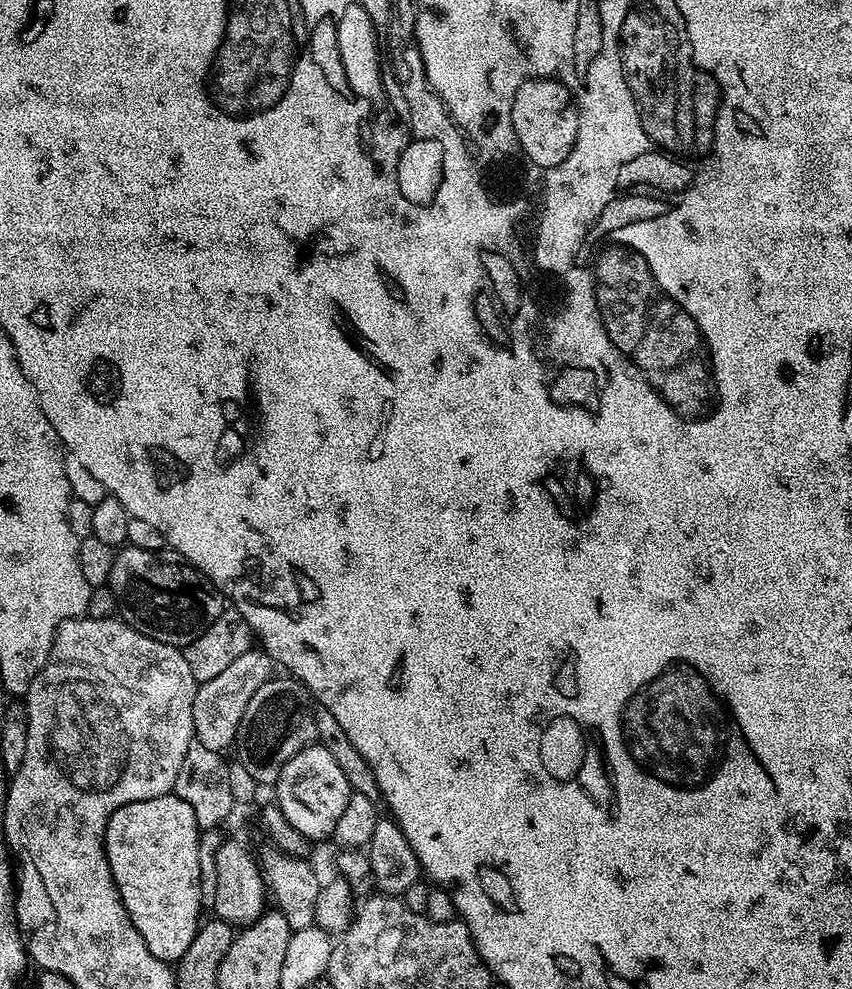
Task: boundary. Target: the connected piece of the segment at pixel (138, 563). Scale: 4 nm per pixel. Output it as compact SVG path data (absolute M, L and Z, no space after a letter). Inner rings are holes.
M124 546L116 552L107 587L116 599L119 619L163 644L186 646L206 630L214 618L226 611L225 597L207 578L175 552L138 550ZM165 555L165 556L164 556Z

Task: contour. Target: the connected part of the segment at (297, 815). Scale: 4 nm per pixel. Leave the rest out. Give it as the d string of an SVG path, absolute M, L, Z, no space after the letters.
M313 742L308 747L298 750L290 762L286 762L275 782L275 803L286 814L286 822L298 830L309 842L328 840L334 826L338 826L338 818L342 814L346 802L353 792L350 782L346 782L346 774L334 762L334 754L323 748L320 743Z

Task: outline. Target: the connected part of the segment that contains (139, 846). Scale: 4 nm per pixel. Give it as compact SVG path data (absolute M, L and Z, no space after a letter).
M174 794L130 802L114 810L106 826L104 849L110 862L110 874L118 886L118 894L126 906L130 922L134 922L138 934L142 934L142 942L146 942L150 954L159 960L179 962L186 950L190 950L190 942L194 942L194 934L202 923L202 890L198 866L201 831L194 818L194 809Z

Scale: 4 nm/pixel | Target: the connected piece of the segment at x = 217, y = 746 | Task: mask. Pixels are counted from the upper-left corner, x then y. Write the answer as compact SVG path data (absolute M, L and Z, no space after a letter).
M253 646L242 658L237 658L222 674L210 678L210 682L199 685L194 694L194 740L206 746L206 750L223 753L224 748L231 749L236 742L238 726L250 698L258 694L260 687L273 679L274 661L267 652Z

